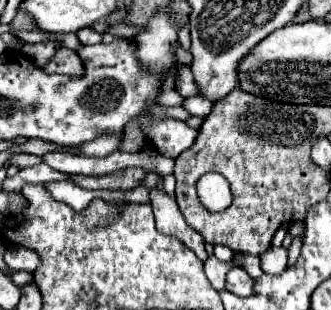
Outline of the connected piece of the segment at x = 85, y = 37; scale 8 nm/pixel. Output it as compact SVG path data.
M83 28L83 30L79 30L79 32L77 32L77 38L79 38L81 44L97 44L97 42L101 42L101 34L95 32L93 28Z

